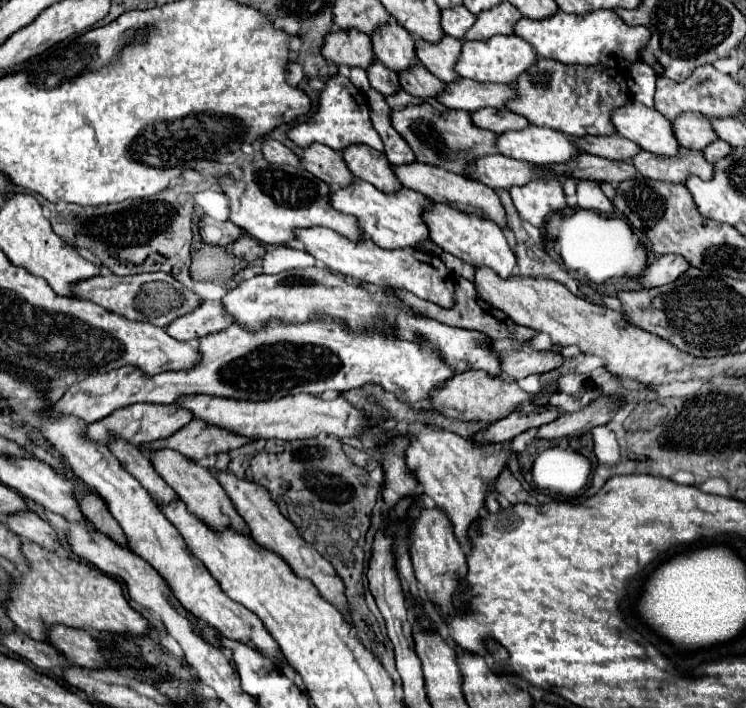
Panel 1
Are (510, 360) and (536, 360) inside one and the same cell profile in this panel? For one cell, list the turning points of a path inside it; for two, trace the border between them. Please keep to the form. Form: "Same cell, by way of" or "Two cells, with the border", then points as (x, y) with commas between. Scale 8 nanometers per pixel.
Same cell, by way of (517, 367)

